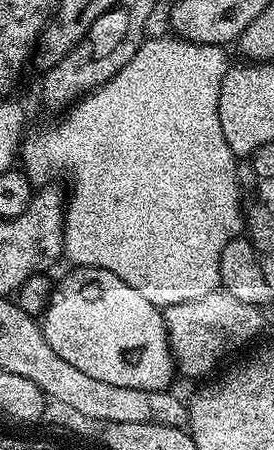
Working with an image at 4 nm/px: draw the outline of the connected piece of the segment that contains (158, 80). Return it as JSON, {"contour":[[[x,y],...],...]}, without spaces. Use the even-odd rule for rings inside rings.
{"contour":[[[176,36],[168,37],[146,37],[139,52],[135,52],[135,56],[131,56],[131,60],[127,60],[127,64],[123,64],[123,68],[119,68],[119,72],[115,72],[111,80],[107,80],[98,90],[91,91],[84,98],[77,99],[64,111],[65,119],[58,126],[45,126],[33,135],[30,133],[22,141],[19,151],[20,165],[34,187],[40,188],[52,183],[60,174],[66,174],[73,181],[73,191],[68,191],[65,208],[64,257],[69,257],[74,267],[94,266],[107,272],[115,272],[119,280],[127,280],[131,288],[136,288],[143,300],[151,300],[151,304],[159,308],[183,304],[187,300],[199,300],[201,296],[215,292],[221,284],[219,256],[223,256],[223,248],[227,248],[227,244],[243,230],[243,189],[236,180],[236,164],[239,159],[231,152],[231,148],[227,148],[227,139],[223,137],[223,127],[219,124],[219,88],[227,69],[226,51],[220,46],[188,42],[185,38]]]}

